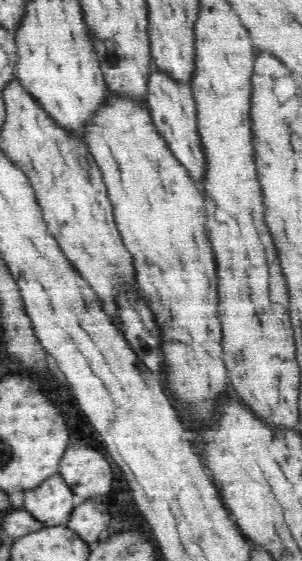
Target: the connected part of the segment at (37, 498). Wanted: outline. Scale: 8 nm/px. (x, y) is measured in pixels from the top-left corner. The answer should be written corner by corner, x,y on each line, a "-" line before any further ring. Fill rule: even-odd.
56,473
36,489
26,492
21,508
26,509
41,527
54,527
70,521
77,503
62,476

